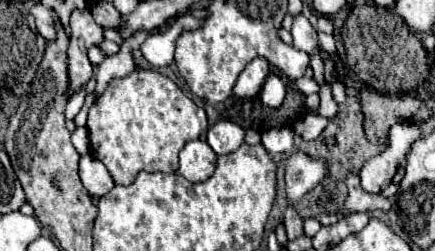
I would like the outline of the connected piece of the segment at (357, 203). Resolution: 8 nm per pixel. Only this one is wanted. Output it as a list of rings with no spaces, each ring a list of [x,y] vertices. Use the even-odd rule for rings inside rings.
[[[347,173],[345,177],[345,185],[349,189],[349,197],[343,205],[343,213],[347,211],[371,211],[371,209],[381,209],[387,212],[393,207],[391,199],[383,197],[383,195],[369,195],[361,189],[359,185],[359,177],[355,173]]]

